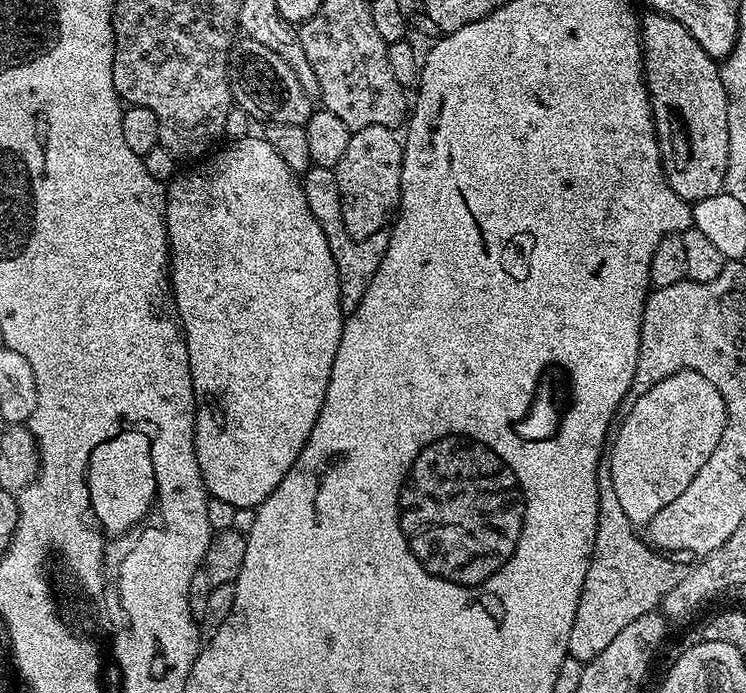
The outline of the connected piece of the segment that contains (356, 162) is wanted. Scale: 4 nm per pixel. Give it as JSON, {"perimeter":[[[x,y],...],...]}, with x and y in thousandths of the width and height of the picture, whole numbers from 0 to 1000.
{"perimeter":[[[517,182],[476,186],[469,199],[469,211],[464,211],[464,222],[458,222],[458,234],[453,234],[448,245],[450,271],[456,276],[456,317],[476,346],[489,346],[496,343],[496,338],[516,333],[532,304],[542,211],[538,198],[531,198],[531,193]]]}

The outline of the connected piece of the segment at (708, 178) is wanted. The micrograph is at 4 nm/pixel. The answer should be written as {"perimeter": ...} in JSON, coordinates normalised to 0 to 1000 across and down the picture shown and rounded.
{"perimeter":[[[870,16],[867,22],[869,25],[865,29],[862,25],[857,30],[863,120],[869,124],[869,147],[874,152],[874,173],[879,179],[879,203],[885,208],[885,232],[890,241],[893,263],[898,268],[898,274],[903,274],[903,280],[909,280],[909,286],[914,286],[918,291],[932,291],[950,286],[953,281],[969,278],[972,276],[971,258],[973,257],[976,229],[979,228],[979,188],[976,186],[976,137],[965,111],[966,94],[956,87],[954,81],[946,78],[941,72],[941,66],[936,66],[936,61],[930,61],[930,55],[910,32],[890,22],[889,17]]]}

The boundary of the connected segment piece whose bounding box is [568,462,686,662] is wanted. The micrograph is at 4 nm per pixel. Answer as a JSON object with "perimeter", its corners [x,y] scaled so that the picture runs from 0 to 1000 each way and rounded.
{"perimeter":[[[807,667],[799,674],[799,688],[802,690],[802,759],[799,760],[799,775],[794,802],[788,807],[788,821],[786,823],[786,840],[777,853],[777,867],[775,880],[769,886],[769,903],[764,903],[764,926],[761,928],[763,948],[769,954],[787,955],[795,952],[818,926],[823,926],[823,919],[867,883],[881,882],[889,873],[893,857],[914,840],[920,820],[918,815],[905,814],[901,808],[894,808],[890,802],[883,802],[861,775],[857,773],[854,758],[839,747],[834,729],[828,726],[828,713],[823,709],[823,698],[818,690],[818,678],[814,668]]]}

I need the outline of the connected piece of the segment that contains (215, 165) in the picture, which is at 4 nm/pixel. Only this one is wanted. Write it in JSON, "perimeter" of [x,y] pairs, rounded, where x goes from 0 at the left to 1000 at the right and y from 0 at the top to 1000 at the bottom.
{"perimeter":[[[334,193],[302,209],[296,219],[286,218],[264,248],[237,253],[224,267],[228,433],[236,437],[235,455],[244,469],[247,492],[252,501],[257,556],[263,564],[263,659],[280,717],[308,724],[308,730],[315,733],[345,733],[367,709],[373,696],[383,690],[383,678],[394,672],[399,655],[405,655],[405,644],[410,644],[410,632],[416,632],[416,620],[421,620],[421,609],[432,592],[442,540],[448,534],[448,511],[453,511],[453,494],[458,488],[464,452],[458,447],[453,424],[453,384],[448,384],[448,372],[442,367],[437,338],[432,338],[432,326],[426,326],[421,309],[416,309],[416,297],[410,297],[408,267],[398,250],[391,248],[383,234],[378,234],[367,211],[362,211],[353,195]]]}

